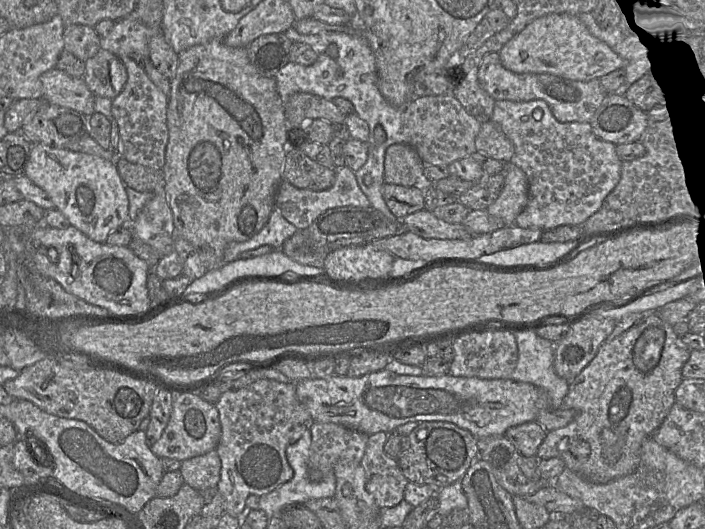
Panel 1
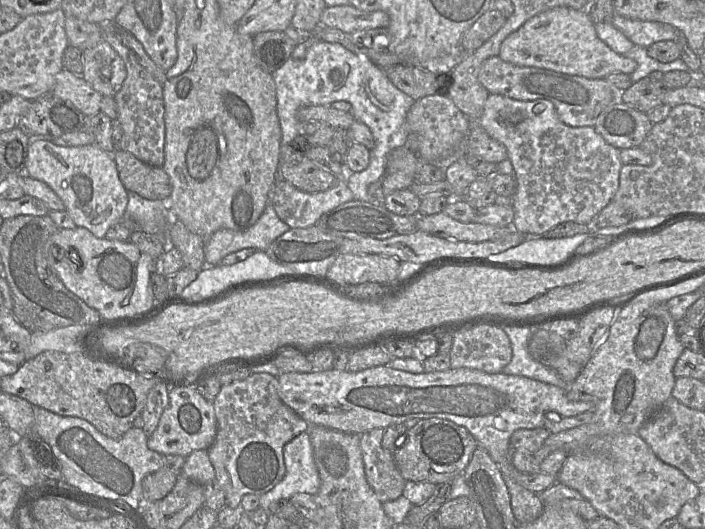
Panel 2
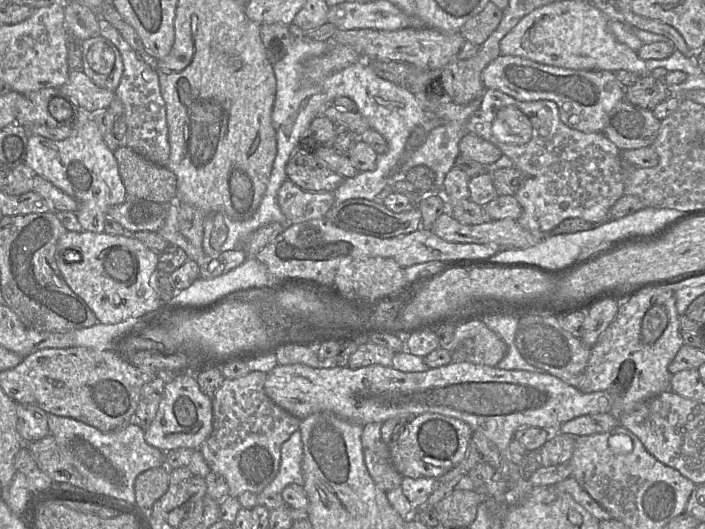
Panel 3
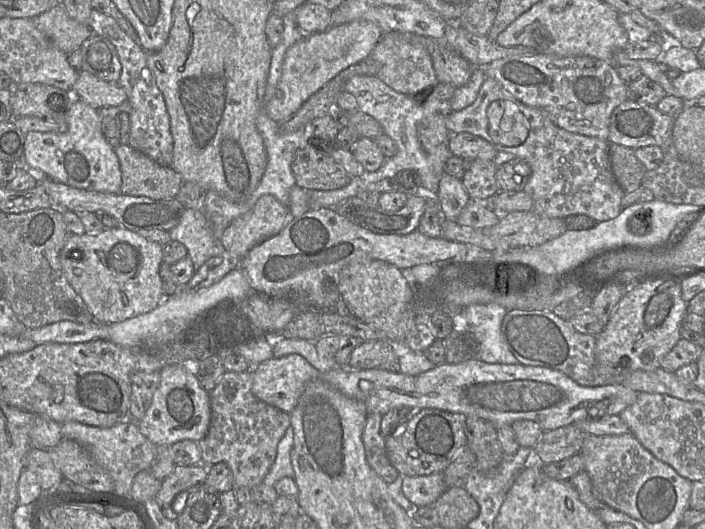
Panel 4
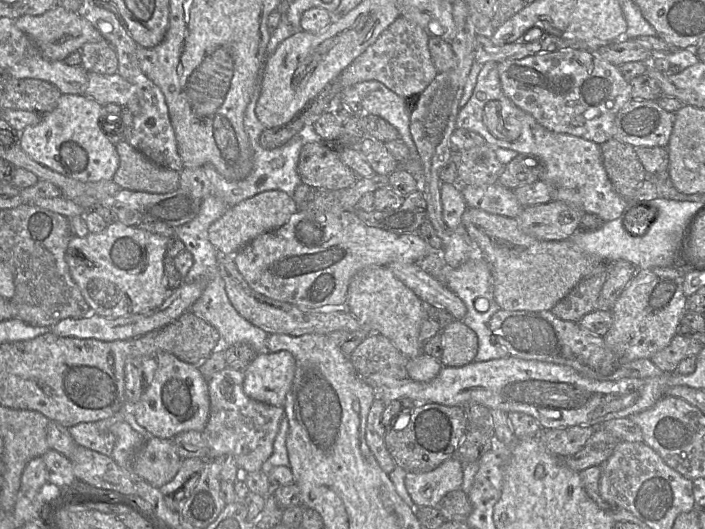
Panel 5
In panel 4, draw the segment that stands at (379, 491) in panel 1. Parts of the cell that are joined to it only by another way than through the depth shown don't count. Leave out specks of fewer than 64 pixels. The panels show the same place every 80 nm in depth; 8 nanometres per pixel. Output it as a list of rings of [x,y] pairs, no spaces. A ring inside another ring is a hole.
[[[379,413],[368,414],[362,442],[367,463],[380,478],[390,484],[395,481],[399,472],[391,464],[386,453],[385,437],[381,434],[382,417]]]

